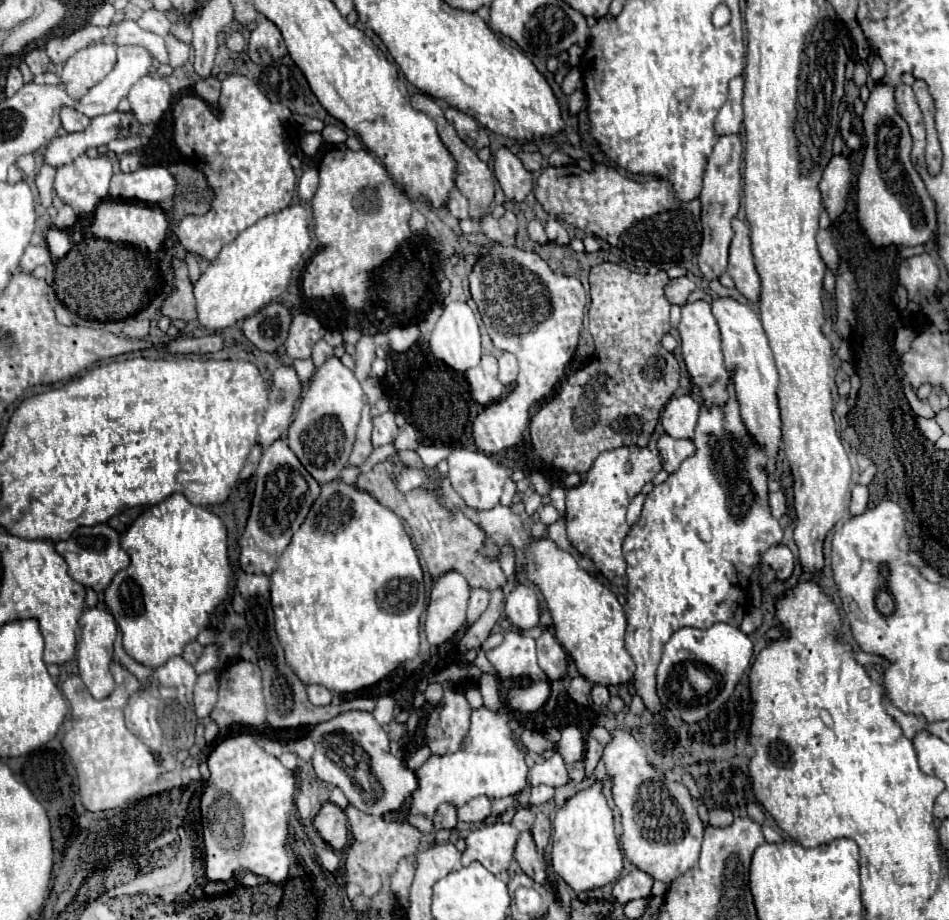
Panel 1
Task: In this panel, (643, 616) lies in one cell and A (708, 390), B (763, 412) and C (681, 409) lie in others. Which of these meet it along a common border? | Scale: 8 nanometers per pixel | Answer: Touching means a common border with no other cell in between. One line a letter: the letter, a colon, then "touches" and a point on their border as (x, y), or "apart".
A: touches (705, 400)
B: touches (749, 431)
C: touches (698, 412)

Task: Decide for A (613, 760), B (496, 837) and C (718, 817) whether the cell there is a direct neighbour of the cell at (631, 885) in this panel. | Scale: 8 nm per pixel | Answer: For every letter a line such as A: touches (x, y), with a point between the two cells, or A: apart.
A: touches (644, 870)
B: apart
C: apart

